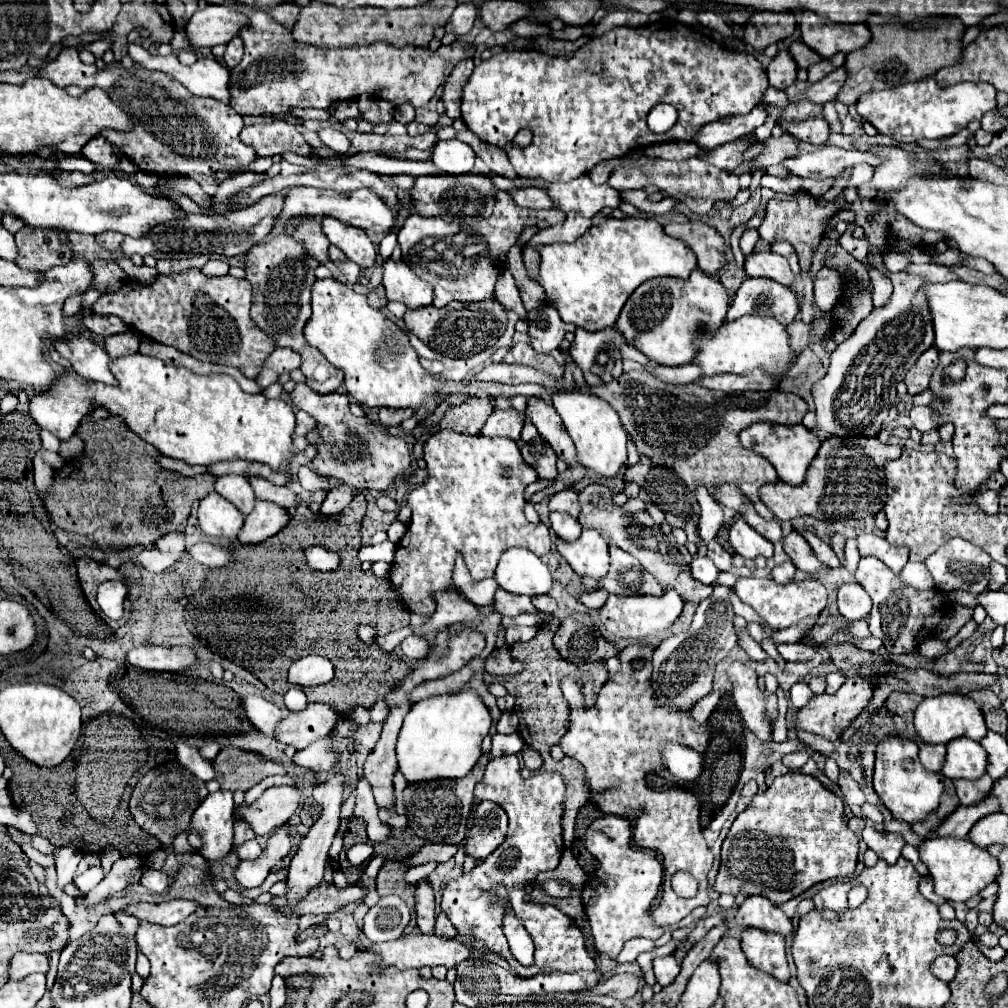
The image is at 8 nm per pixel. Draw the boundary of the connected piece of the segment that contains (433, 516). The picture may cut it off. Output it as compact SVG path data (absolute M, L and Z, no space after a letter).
M440 430L426 442L424 460L428 464L430 474L422 486L414 488L408 494L406 506L412 510L412 518L410 518L410 526L404 538L396 544L398 548L394 552L394 562L390 566L388 578L390 578L392 588L400 592L404 606L428 618L436 610L436 600L434 600L436 592L456 592L464 596L452 582L454 560L458 552L464 554L466 568L472 580L484 580L484 578L494 576L498 558L504 550L524 544L524 548L528 548L536 556L546 556L550 552L552 542L550 542L546 524L542 522L530 524L524 516L524 504L526 504L524 490L528 484L536 482L538 476L534 468L522 460L522 454L514 440L466 436L466 434L456 434L450 430Z

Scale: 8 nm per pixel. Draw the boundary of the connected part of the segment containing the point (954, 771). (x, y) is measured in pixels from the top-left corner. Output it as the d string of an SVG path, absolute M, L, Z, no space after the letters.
M956 738L948 744L948 754L944 762L946 778L966 778L976 780L986 774L988 756L984 748L968 738Z

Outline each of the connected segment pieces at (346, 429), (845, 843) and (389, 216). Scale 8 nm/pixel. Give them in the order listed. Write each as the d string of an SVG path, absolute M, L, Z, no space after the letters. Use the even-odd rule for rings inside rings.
M296 384L292 390L292 402L306 410L318 424L314 432L308 432L308 440L318 446L318 456L312 460L316 474L326 478L336 478L340 484L326 494L326 500L320 506L320 514L334 518L342 514L354 498L354 488L380 488L386 490L398 474L410 472L412 452L410 446L398 438L372 424L368 418L356 418L348 408L348 396L340 392L316 394L306 384Z
M788 772L784 776L774 778L774 782L752 798L744 812L734 820L720 856L720 870L714 882L714 890L718 894L732 896L764 896L772 904L780 906L790 898L806 892L818 882L846 876L850 878L858 864L858 838L856 834L842 822L844 802L832 790L828 790L820 780L804 772Z
M292 188L286 196L284 196L284 204L282 204L282 212L276 218L276 222L288 224L290 220L296 218L316 218L316 216L332 216L344 224L356 226L356 228L364 228L364 230L374 230L374 232L384 232L384 230L394 230L394 218L400 210L400 204L396 208L386 206L372 190L368 188L360 188L354 192L336 192L336 190L324 190L324 188Z

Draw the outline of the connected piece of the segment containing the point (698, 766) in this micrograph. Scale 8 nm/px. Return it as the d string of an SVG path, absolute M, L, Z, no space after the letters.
M666 742L660 748L660 756L664 768L682 782L696 780L702 770L702 756L684 744Z

